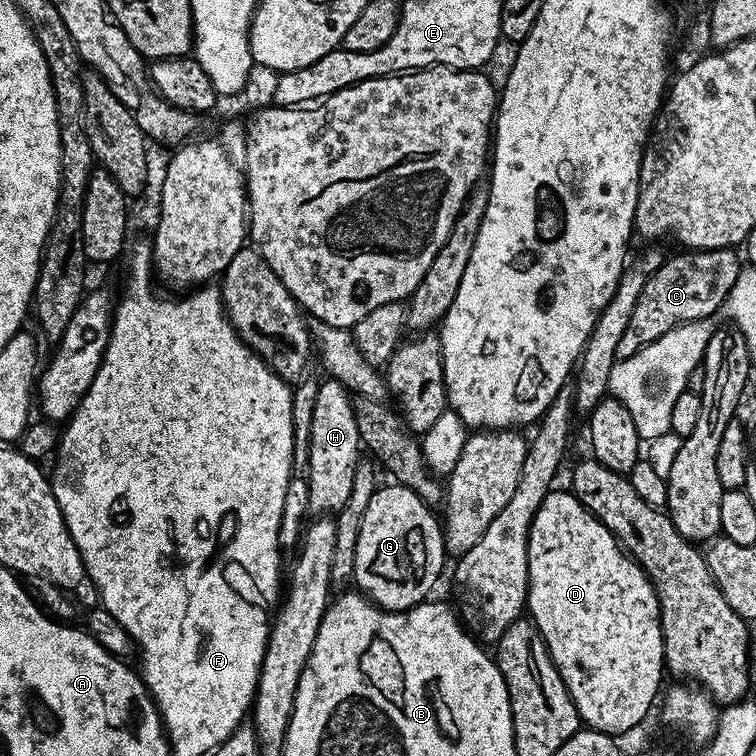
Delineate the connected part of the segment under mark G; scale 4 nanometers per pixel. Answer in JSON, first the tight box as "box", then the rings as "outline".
{"box":[354,483,444,612],"outline":[[[389,483],[389,488],[377,487],[370,506],[366,506],[366,518],[362,518],[362,530],[358,534],[358,550],[354,554],[354,584],[379,608],[387,612],[404,612],[429,599],[428,591],[436,584],[444,568],[444,533],[439,519],[432,517],[433,509],[414,494],[414,490],[401,484]]]}

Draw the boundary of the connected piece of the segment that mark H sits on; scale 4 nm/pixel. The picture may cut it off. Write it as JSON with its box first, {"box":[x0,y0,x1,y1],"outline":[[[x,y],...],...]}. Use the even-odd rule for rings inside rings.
{"box":[306,379,362,514],"outline":[[[321,379],[318,383],[318,395],[314,397],[314,414],[310,421],[306,508],[316,512],[312,514],[335,514],[342,506],[346,506],[350,486],[354,486],[354,470],[361,459],[362,445],[358,422],[354,422],[352,396],[337,380]]]}

